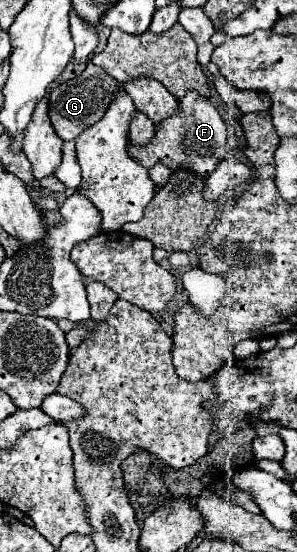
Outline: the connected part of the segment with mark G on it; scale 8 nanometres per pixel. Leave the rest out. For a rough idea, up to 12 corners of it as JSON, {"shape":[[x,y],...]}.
{"shape":[[92,62],[54,84],[48,116],[74,140],[106,114],[120,84]]}

